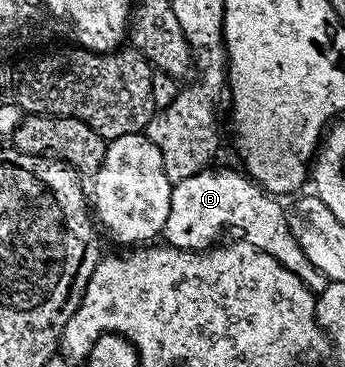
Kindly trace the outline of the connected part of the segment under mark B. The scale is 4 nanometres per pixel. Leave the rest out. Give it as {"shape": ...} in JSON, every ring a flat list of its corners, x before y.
{"shape":[[200,169,191,179,183,179,173,185,171,207,167,211,164,240,177,249,200,251,222,240,224,229,234,229,247,243,261,249,267,255,279,259,283,267,290,269,308,289,320,291,329,286,329,278,307,259,299,247,295,235,289,229,287,209,276,196,270,195,244,172,233,169]]}

